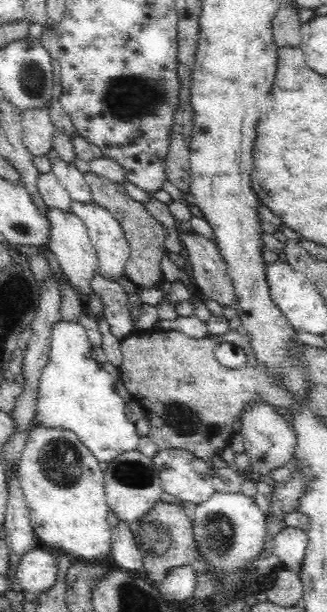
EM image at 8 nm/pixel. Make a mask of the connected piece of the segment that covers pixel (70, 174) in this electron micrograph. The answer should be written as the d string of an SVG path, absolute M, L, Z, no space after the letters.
M54 154L49 155L52 159L53 174L60 181L62 187L67 191L73 202L80 202L84 206L94 206L94 196L90 186L86 182L85 174L79 172L75 166L68 166Z

